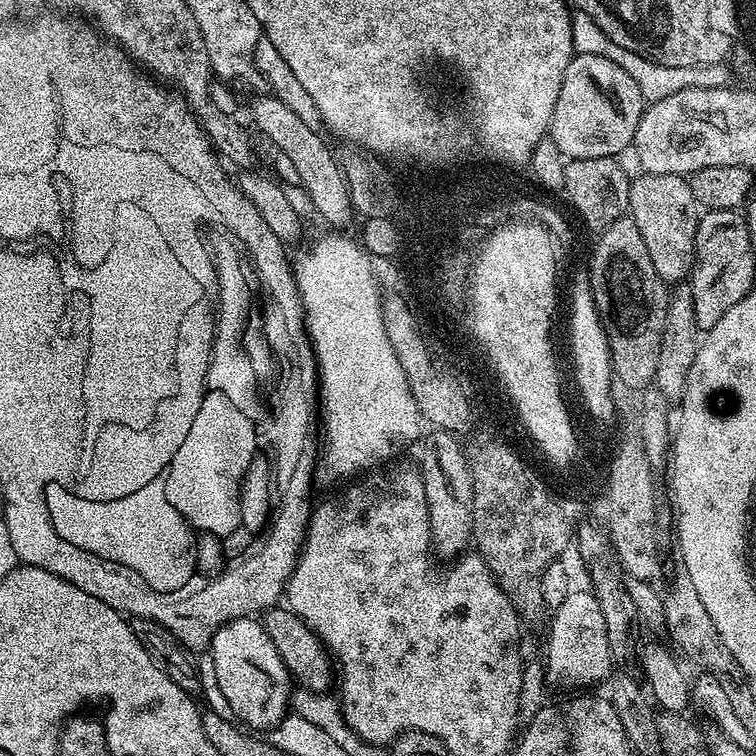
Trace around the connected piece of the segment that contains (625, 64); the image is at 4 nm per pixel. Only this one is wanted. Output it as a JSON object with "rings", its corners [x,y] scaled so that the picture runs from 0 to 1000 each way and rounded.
{"rings":[[[758,15],[755,24],[758,65],[766,73],[786,71],[796,77],[807,77],[807,82],[812,82],[812,87],[823,87],[823,93],[828,93],[828,98],[833,98],[833,103],[839,103],[839,108],[844,108],[844,119],[852,126],[853,134],[874,132],[886,124],[897,124],[897,119],[909,116],[960,116],[970,110],[971,101],[960,83],[940,85],[927,90],[876,87],[870,82],[856,79],[853,74],[839,66],[828,66],[828,61],[817,61],[817,56],[811,56],[774,16]]]}

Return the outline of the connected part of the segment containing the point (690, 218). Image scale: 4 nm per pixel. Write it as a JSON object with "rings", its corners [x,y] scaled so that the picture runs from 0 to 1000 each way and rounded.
{"rings":[[[847,230],[831,246],[831,280],[844,299],[844,310],[849,310],[849,320],[854,320],[865,357],[870,357],[880,377],[894,378],[909,372],[921,341],[923,295],[923,271],[914,242],[903,233]]]}

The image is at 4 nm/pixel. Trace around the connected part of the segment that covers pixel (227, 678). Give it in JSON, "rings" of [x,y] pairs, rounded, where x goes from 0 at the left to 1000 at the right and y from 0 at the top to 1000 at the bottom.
{"rings":[[[324,817],[291,827],[282,835],[278,866],[290,911],[303,929],[306,946],[319,959],[358,966],[382,946],[384,890],[343,819]]]}

